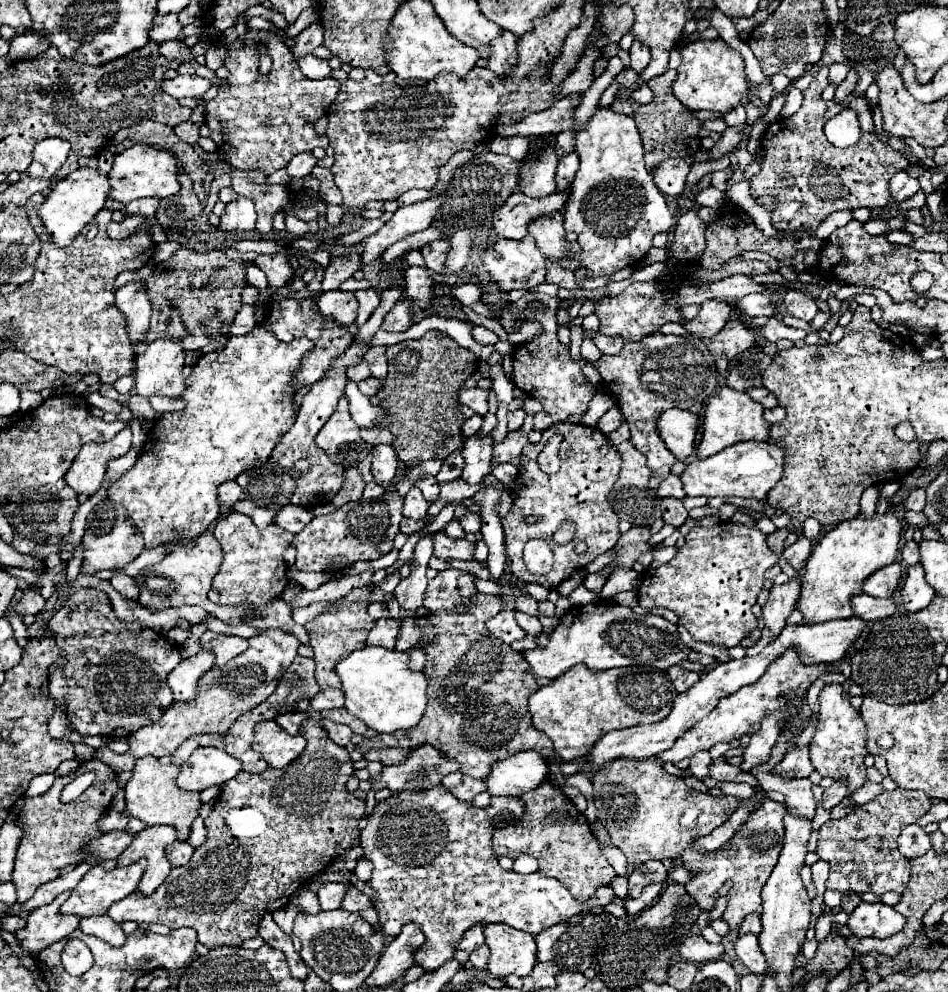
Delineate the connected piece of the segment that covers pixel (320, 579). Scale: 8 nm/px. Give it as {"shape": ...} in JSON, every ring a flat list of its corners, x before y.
{"shape":[[295,565,289,567,287,575,291,582,298,582,306,590,316,590,320,585,333,579,332,573,304,572,296,569]]}

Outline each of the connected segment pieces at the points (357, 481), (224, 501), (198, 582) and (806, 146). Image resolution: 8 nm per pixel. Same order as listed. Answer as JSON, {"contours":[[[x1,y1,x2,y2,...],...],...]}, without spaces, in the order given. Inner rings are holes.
{"contours":[[[356,467,352,469,346,469,344,471,344,487,336,493,336,497,332,499,332,505,334,507,342,507,344,503,350,503,350,501,358,501,362,497,362,491,364,491,364,479,360,475,360,471]],[[236,481,222,483,222,485,218,487,218,503,220,503,222,507,232,509,232,505,234,505,236,501,240,501,240,499,244,499,244,493,240,491,240,487,238,487]],[[210,531,202,533,196,539,194,547,184,547,184,545,178,545,176,541,172,541,170,553,160,563,148,567,146,573,136,577,138,587,140,587,140,605,144,605,152,611,162,611,162,609,170,609,170,607,184,607,184,605,200,605,209,613,218,607,238,607,238,605,216,605,208,599,210,583,212,583,212,577,218,573,220,563,222,563,222,547]],[[820,69,804,91,804,103,794,117,778,119,766,127,762,137,762,169,750,179,750,191,754,197,772,195,780,203,772,213,772,225,778,231,814,231,830,213,840,209,878,209,888,205,888,181,894,173,908,167,908,159,894,151,888,143,878,141,872,125,872,111,864,97,856,97,848,105,824,101,820,93,828,85,828,69],[842,109,854,109,858,115,862,135,852,147,838,149,828,143,824,135,824,123]]]}

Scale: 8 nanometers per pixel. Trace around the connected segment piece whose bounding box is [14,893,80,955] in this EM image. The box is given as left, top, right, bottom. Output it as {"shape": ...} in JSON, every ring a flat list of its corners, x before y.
{"shape":[[62,893,54,903,34,909,26,919,26,927,14,933,18,939,18,945,26,953,38,955,48,945,52,945,60,939,66,939,74,929,78,929,80,919,76,915,60,915,58,913,60,905,68,897,70,897,70,893]]}

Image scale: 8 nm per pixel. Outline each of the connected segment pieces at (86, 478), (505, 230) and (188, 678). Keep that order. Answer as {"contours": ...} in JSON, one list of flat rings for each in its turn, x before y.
{"contours":[[[124,427,116,437,106,441,104,445,98,443,88,443,80,449,76,455,72,467,68,469,64,481,76,491,84,495,94,495,96,489,100,487,104,473,106,473,106,463,110,459,122,457,128,453,132,445,132,431,130,427]],[[512,193,504,207,496,209,492,215,492,227,498,237,506,239,522,239,526,235,526,227,534,217,550,215,554,211,562,211,566,207,568,193,552,193,540,199,532,199,524,193]],[[200,651,194,657,182,659,180,665,168,675,168,685,174,693,176,701,188,701,196,693,198,679,214,667,214,655,212,651]]]}

